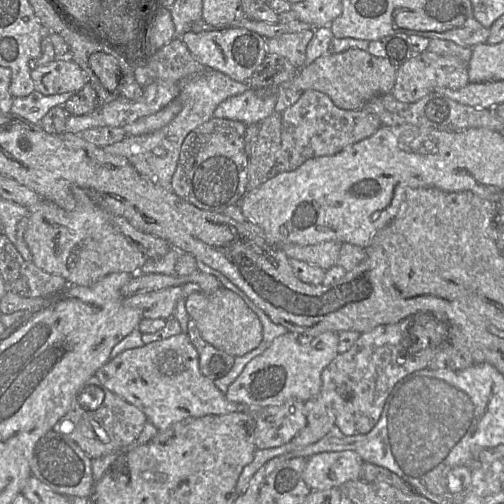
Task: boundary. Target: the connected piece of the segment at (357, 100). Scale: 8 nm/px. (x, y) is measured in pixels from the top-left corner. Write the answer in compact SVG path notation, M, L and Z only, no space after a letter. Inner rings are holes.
M351 48L341 53L326 53L299 69L297 75L286 83L287 88L292 90L323 92L338 108L359 110L371 98L392 91L398 67L382 57L373 56L368 51Z

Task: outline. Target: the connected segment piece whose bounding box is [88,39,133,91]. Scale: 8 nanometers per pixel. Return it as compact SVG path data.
M103 41L103 45L98 45L98 52L90 55L88 62L94 74L99 78L102 86L108 91L114 91L120 84L122 77L133 73L133 65L130 65L125 60L125 55L115 47L109 45L106 41Z

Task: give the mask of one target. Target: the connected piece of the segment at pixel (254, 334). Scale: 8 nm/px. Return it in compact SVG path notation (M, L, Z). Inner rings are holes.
M223 286L212 293L194 292L185 299L185 303L201 337L227 354L234 357L245 355L257 348L263 339L263 326L257 314L239 295Z

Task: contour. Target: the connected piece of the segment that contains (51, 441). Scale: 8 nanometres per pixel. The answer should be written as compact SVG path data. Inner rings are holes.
M51 430L36 444L30 461L31 473L53 492L69 498L86 498L92 494L95 481L90 458L67 435Z

